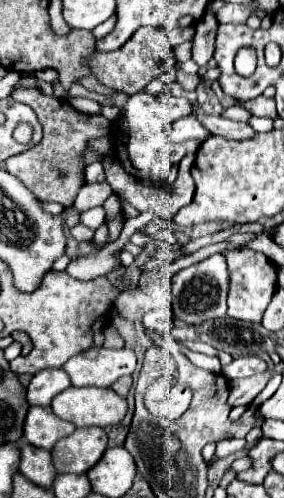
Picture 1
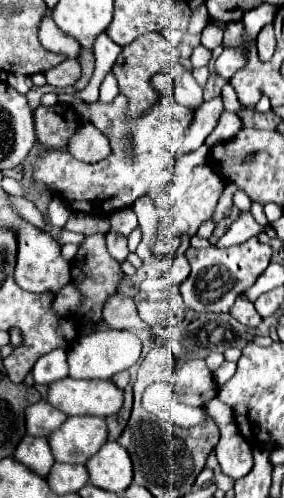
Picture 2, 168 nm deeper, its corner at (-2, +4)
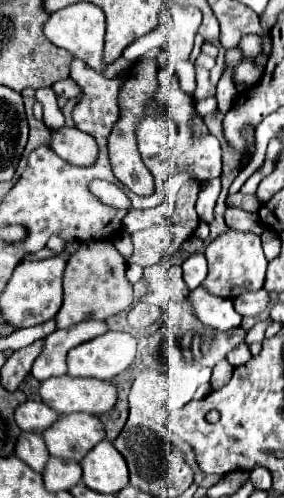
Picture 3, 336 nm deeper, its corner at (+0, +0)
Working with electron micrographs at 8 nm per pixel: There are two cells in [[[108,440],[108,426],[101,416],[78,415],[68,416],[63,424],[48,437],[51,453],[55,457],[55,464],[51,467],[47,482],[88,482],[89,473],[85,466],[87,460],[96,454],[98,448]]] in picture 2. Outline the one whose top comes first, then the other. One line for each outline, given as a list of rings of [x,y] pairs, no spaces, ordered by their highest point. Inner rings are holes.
[[[68,416],[48,437],[55,461],[83,464],[108,440],[108,426],[101,416]]]
[[[55,461],[49,471],[47,482],[88,482],[89,473],[83,464],[68,464]]]

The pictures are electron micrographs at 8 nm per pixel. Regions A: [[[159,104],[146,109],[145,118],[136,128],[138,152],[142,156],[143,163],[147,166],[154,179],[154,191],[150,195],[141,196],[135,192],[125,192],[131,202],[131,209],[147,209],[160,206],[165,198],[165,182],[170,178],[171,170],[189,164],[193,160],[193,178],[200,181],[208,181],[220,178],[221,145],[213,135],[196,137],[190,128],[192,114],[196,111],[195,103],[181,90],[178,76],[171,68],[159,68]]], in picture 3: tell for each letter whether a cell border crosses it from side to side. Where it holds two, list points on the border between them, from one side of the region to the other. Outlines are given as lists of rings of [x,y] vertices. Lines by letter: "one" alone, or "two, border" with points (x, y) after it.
A: one

